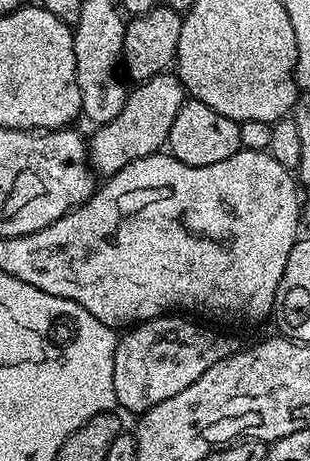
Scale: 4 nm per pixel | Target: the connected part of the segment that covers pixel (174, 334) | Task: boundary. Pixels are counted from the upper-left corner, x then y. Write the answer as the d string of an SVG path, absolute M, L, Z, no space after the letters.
M187 316L154 318L130 327L124 333L127 335L116 341L113 392L120 407L132 410L135 416L144 414L149 408L161 404L161 400L169 400L169 396L177 396L177 392L189 388L189 384L193 384L201 372L209 372L217 360L235 353L236 343L199 322L202 321Z

